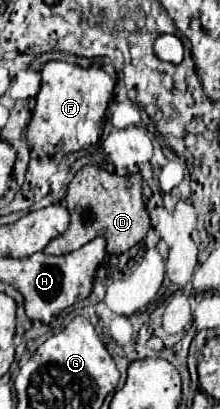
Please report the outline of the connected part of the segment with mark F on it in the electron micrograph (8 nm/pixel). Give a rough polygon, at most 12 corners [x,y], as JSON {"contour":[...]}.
{"contour":[[47,62],[27,142],[39,156],[99,142],[116,78]]}

